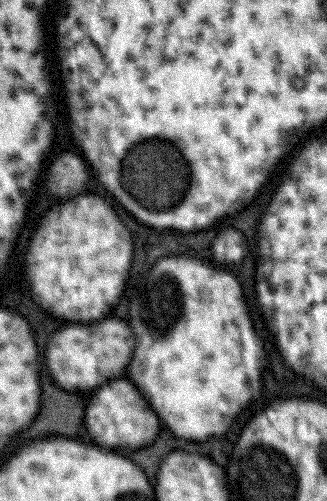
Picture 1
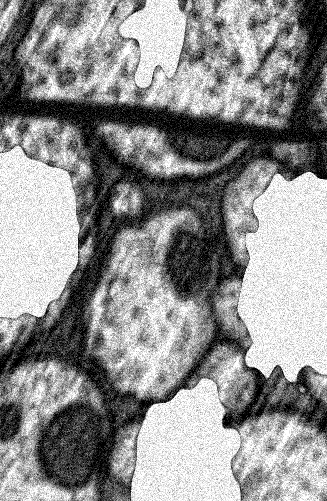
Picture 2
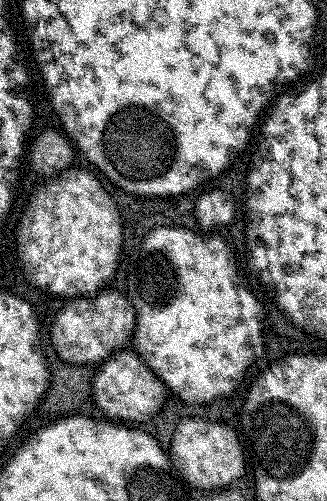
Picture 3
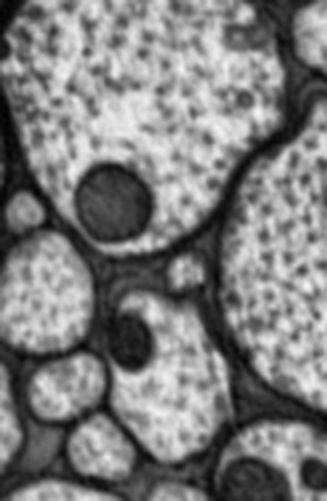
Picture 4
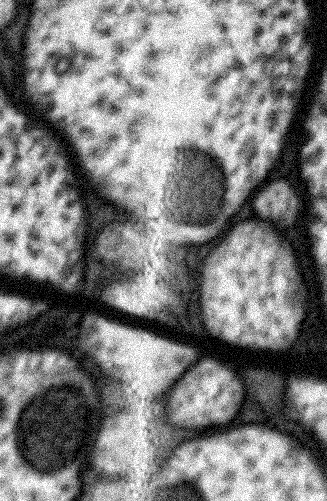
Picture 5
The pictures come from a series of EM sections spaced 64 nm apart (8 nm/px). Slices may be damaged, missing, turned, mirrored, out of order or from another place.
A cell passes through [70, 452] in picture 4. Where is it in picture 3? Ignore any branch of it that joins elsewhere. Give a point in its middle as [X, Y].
[125, 389]

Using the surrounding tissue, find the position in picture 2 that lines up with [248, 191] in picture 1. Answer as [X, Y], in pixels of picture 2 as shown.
[110, 136]

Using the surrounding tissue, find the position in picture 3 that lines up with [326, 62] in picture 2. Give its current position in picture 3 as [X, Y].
[7, 30]

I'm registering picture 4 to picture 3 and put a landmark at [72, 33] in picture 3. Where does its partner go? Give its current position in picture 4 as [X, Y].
[46, 91]

